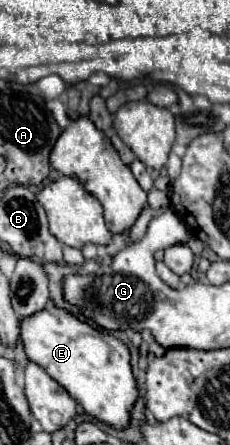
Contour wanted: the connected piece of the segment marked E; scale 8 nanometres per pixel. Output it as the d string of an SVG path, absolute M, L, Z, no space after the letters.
M47 307L19 323L29 361L45 367L45 371L69 391L83 411L101 423L117 429L129 421L129 411L137 399L137 383L129 365L129 349L111 331L91 327L61 307Z

